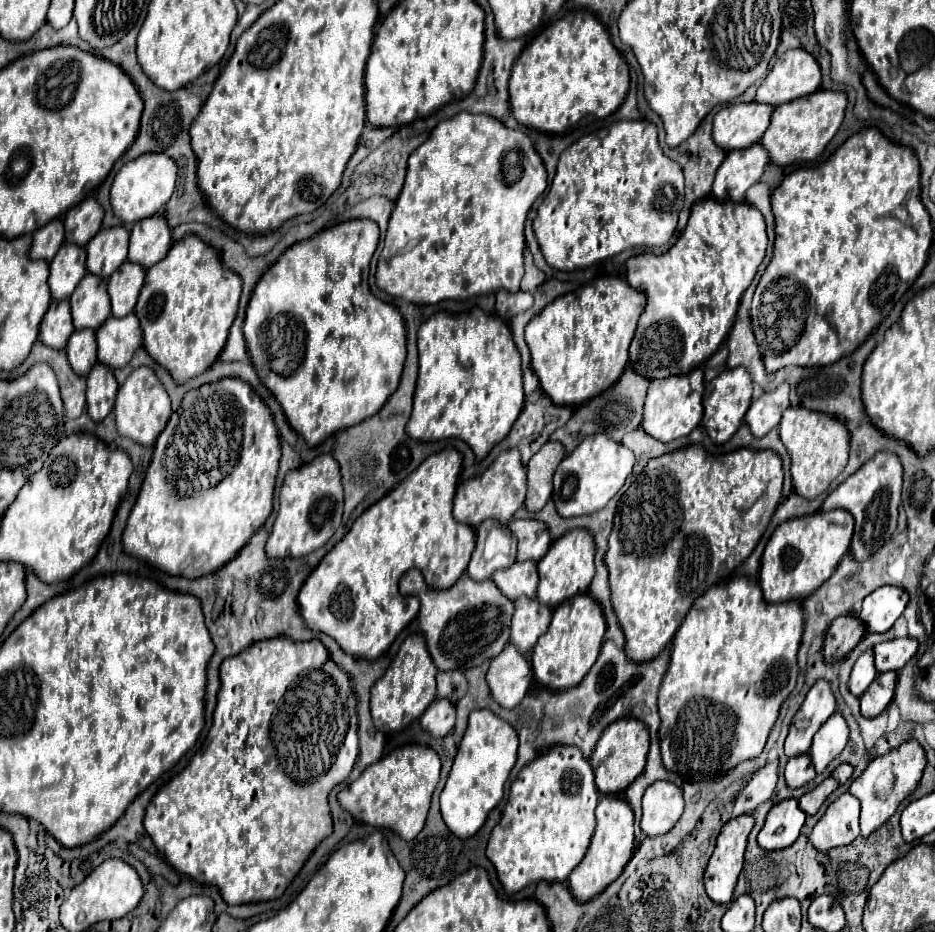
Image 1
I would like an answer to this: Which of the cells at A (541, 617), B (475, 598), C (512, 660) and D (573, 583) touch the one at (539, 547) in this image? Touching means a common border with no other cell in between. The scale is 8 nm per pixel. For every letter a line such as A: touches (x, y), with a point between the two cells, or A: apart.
A: apart
B: apart
C: apart
D: touches (546, 553)

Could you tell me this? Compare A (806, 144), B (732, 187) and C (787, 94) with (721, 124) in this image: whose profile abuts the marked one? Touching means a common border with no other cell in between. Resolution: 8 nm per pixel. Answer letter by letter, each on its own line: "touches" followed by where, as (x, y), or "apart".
A: touches (768, 125)
B: touches (742, 148)
C: touches (764, 103)

